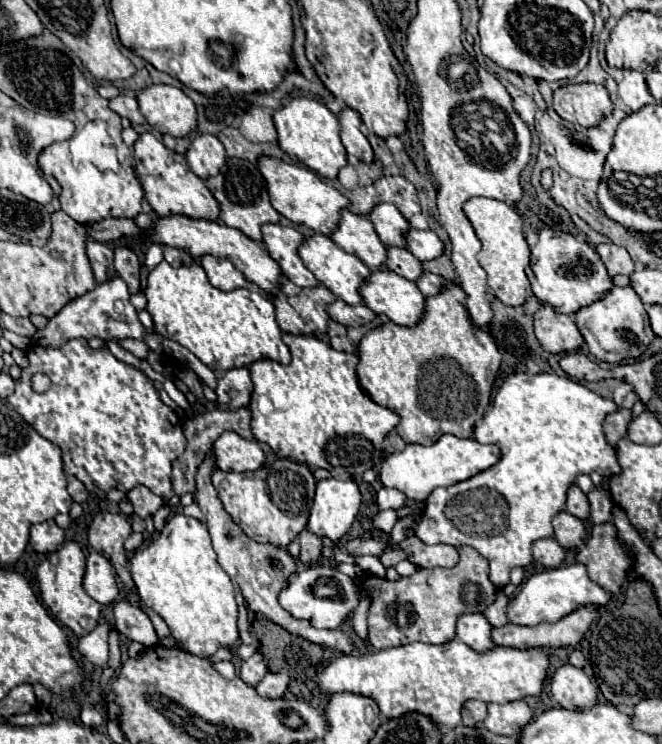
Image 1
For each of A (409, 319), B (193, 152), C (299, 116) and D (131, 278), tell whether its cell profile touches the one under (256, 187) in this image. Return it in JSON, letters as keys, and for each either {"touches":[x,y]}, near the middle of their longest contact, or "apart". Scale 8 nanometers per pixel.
{"A":"apart","B":{"touches":[218,171]},"C":"apart","D":"apart"}

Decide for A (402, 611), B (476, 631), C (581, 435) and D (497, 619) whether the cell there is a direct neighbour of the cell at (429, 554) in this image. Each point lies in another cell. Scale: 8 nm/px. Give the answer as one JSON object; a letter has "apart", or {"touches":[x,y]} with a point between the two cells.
{"A":{"touches":[444,567]},"B":"apart","C":{"touches":[436,543]},"D":"apart"}

